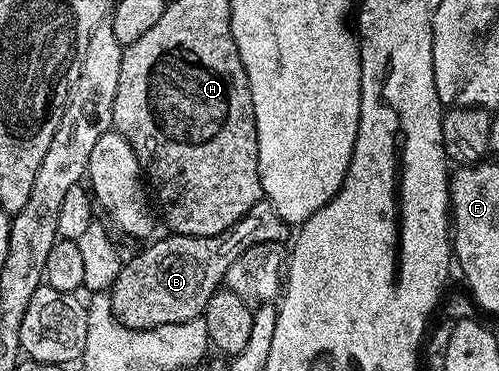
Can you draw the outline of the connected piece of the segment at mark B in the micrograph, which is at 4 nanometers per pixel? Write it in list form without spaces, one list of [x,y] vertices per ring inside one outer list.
[[[261,202],[252,209],[249,215],[243,216],[233,228],[226,229],[222,234],[213,236],[178,236],[164,234],[161,240],[153,239],[152,248],[140,252],[137,256],[125,259],[120,265],[120,273],[110,287],[112,312],[128,328],[157,328],[178,322],[199,320],[204,315],[207,303],[224,284],[226,270],[247,248],[265,242],[283,241],[286,225],[280,216],[267,202]]]

